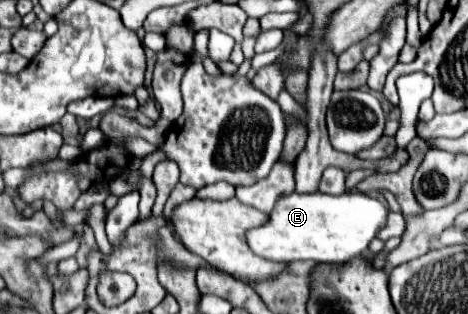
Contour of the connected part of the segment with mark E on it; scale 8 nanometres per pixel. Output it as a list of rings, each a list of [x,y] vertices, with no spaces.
[[[349,191],[343,195],[327,193],[291,193],[275,205],[269,221],[247,233],[247,243],[253,253],[271,261],[299,261],[311,259],[317,263],[347,263],[353,257],[365,255],[369,243],[387,225],[389,211],[385,205],[365,193]]]

